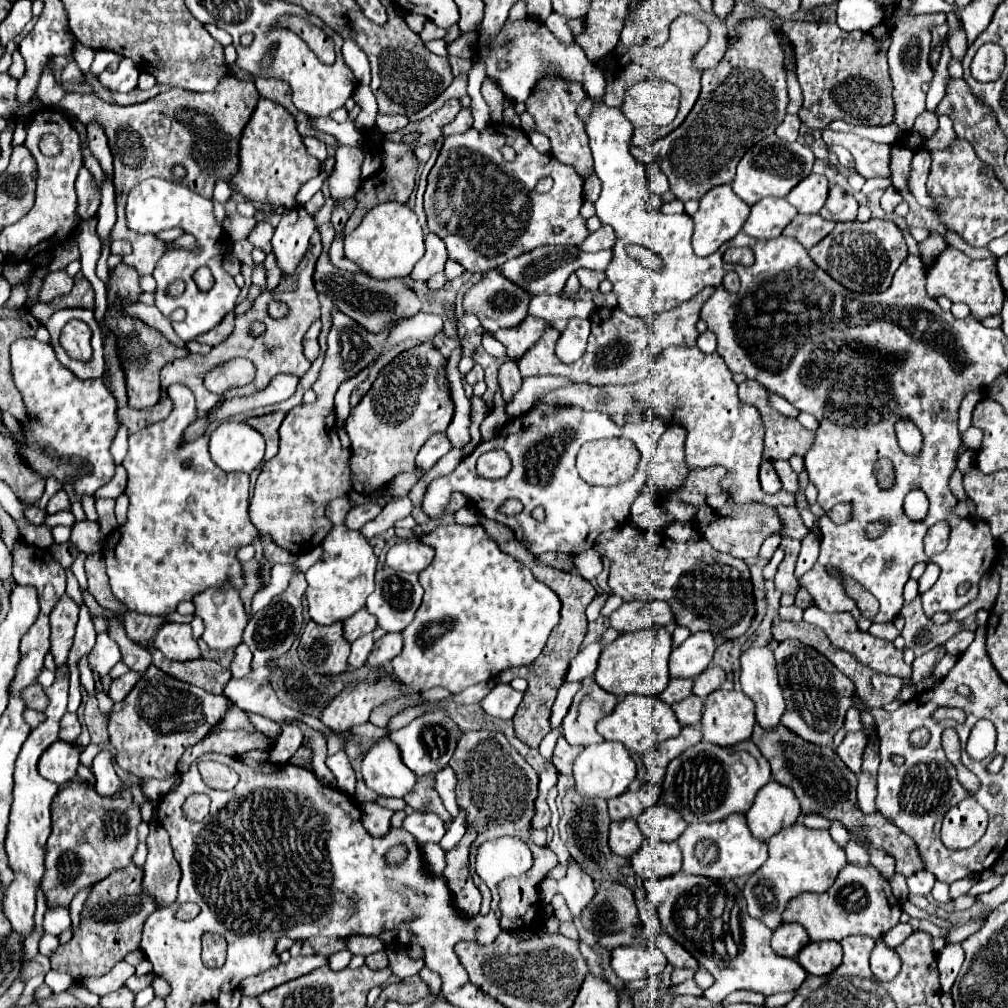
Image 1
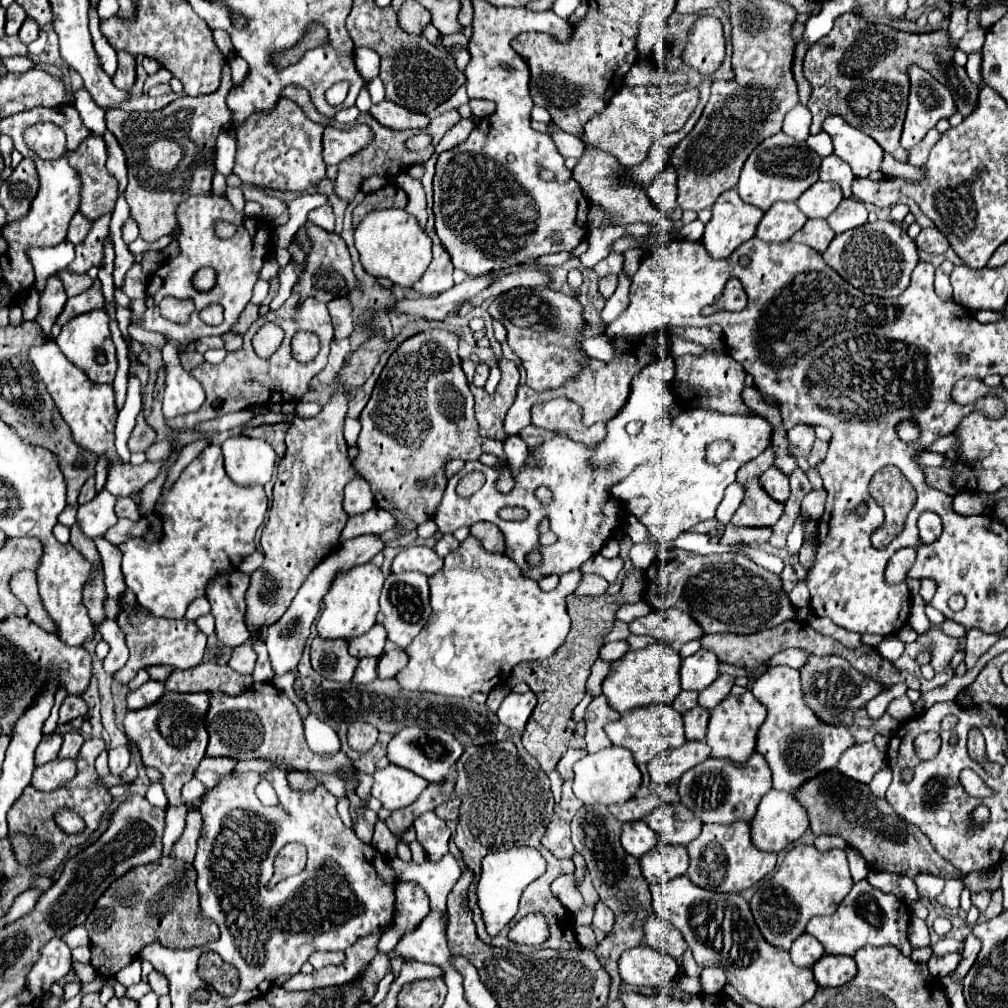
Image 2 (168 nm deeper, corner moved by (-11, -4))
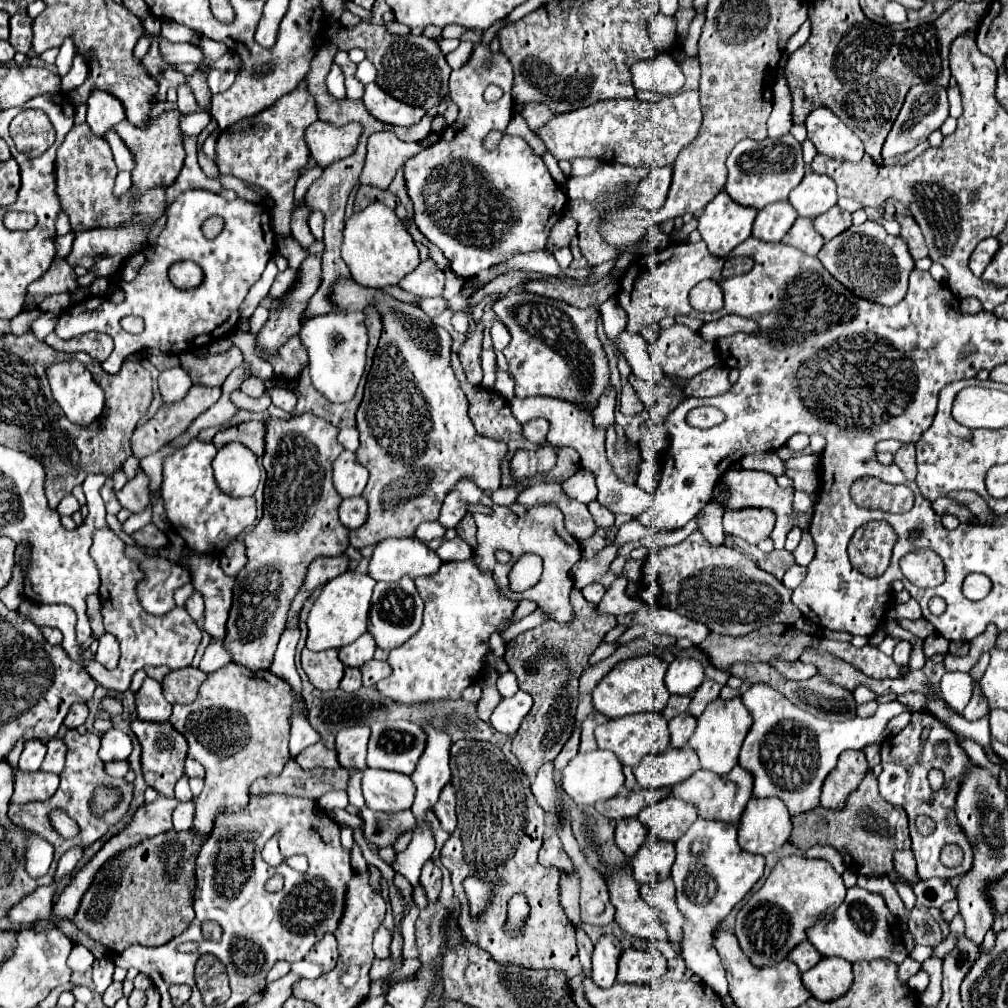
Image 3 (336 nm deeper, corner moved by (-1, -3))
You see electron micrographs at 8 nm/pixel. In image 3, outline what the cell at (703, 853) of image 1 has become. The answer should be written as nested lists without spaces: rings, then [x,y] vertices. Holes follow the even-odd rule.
[[[698,818],[690,830],[676,842],[676,862],[672,868],[672,880],[676,884],[678,908],[688,918],[686,936],[682,942],[682,956],[686,966],[702,976],[702,980],[714,988],[722,998],[728,996],[728,982],[724,976],[718,952],[708,942],[714,928],[728,916],[728,912],[748,894],[748,890],[764,874],[764,856],[750,854],[740,848],[736,840],[736,826],[726,822],[712,822]]]

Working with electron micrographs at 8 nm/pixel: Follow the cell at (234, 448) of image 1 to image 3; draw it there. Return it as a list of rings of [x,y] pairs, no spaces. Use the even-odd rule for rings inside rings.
[[[240,442],[222,446],[212,462],[216,484],[230,496],[252,496],[260,482],[256,454]]]

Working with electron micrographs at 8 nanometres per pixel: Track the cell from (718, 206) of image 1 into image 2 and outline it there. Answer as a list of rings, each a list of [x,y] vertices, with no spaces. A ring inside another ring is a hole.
[[[730,189],[714,203],[702,243],[714,259],[724,259],[754,237],[762,215],[758,207],[742,201],[736,189]]]

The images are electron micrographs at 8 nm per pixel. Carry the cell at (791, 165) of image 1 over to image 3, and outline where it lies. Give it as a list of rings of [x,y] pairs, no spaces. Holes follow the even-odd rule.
[[[792,134],[782,138],[764,138],[764,140],[742,140],[728,156],[728,182],[726,192],[732,200],[742,206],[754,206],[756,210],[764,208],[770,202],[786,200],[792,188],[796,188],[804,178],[804,160],[802,146],[794,140]]]

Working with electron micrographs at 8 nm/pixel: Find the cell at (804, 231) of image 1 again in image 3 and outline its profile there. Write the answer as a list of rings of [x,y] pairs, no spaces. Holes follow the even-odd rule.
[[[798,218],[794,222],[794,226],[790,228],[790,232],[782,238],[782,242],[802,250],[804,254],[816,256],[820,252],[822,244],[824,244],[824,238],[816,232],[816,228],[814,228],[810,218]]]

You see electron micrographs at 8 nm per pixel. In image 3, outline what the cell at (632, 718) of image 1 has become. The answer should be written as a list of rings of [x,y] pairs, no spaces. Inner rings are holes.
[[[644,712],[644,714],[628,714],[622,718],[614,718],[596,728],[596,742],[598,748],[614,752],[622,764],[636,766],[646,754],[664,752],[668,748],[670,744],[668,720],[662,716],[662,712]]]

